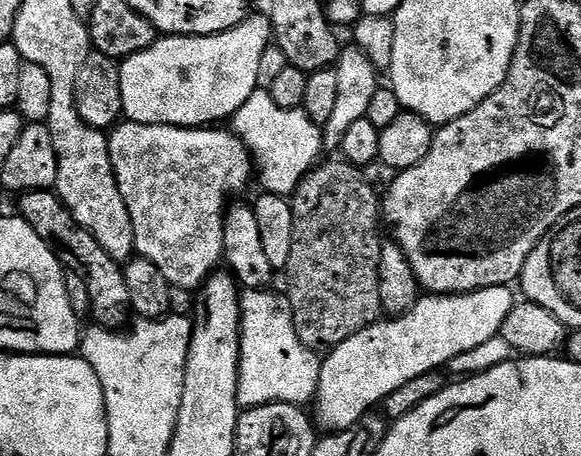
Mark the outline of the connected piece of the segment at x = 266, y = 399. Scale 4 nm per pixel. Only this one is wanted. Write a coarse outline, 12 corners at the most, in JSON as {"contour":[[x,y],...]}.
{"contour":[[242,293],[238,404],[309,406],[322,361],[289,296]]}

